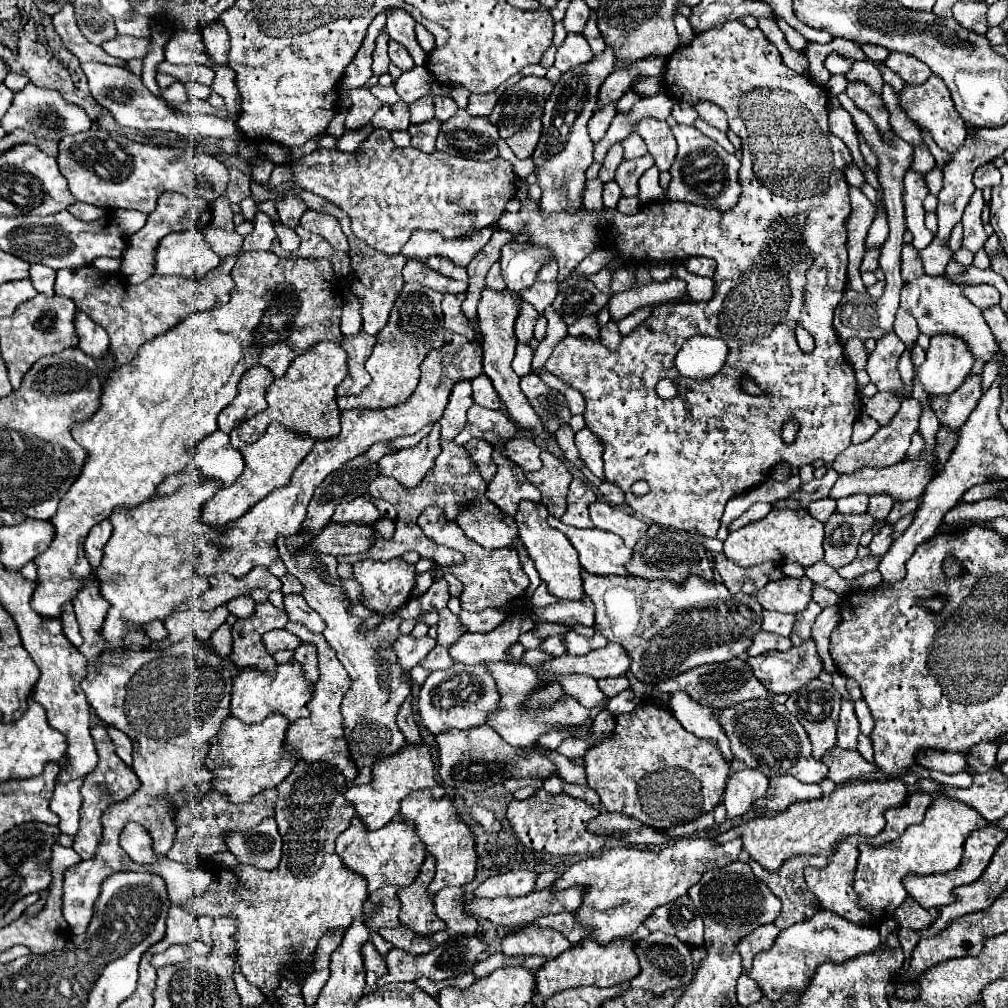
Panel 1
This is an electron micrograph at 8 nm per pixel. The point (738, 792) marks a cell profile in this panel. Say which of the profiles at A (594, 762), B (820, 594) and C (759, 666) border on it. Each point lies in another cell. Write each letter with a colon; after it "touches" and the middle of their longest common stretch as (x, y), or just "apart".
A: touches (725, 786)
B: apart
C: apart

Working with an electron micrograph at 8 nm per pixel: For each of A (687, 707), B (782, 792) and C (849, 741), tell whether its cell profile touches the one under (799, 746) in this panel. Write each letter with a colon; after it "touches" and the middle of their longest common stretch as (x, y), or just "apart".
A: touches (725, 734)
B: touches (794, 777)
C: apart

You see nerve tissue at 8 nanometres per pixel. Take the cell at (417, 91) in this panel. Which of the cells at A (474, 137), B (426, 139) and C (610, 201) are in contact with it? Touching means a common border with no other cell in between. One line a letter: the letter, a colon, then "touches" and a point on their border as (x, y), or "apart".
A: apart
B: apart
C: apart

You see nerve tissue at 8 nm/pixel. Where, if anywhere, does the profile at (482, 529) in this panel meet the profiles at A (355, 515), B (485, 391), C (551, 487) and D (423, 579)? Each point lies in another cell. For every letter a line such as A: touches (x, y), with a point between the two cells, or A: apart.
A: apart
B: apart
C: apart
D: apart

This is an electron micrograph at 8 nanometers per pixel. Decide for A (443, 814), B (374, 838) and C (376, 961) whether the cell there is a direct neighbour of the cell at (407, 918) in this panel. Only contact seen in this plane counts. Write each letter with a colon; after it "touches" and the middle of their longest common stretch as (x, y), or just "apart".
A: touches (434, 873)
B: touches (417, 874)
C: apart

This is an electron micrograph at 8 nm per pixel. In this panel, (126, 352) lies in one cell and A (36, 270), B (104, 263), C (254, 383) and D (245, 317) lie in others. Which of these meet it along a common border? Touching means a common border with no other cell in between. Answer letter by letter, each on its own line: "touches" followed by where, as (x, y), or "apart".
A: touches (54, 283)
B: touches (103, 271)
C: apart
D: touches (164, 333)

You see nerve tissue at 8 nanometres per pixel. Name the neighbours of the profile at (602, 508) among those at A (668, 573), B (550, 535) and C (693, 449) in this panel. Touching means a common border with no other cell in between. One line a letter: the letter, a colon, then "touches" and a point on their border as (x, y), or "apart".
A: touches (641, 537)
B: apart
C: touches (637, 515)

